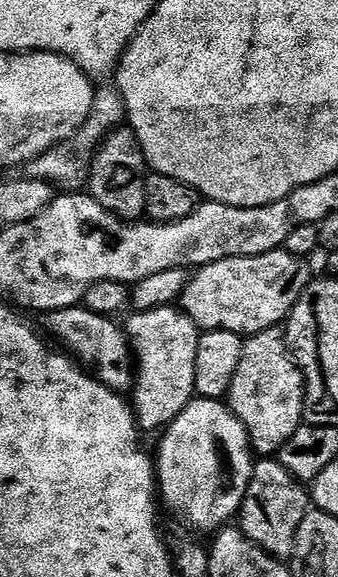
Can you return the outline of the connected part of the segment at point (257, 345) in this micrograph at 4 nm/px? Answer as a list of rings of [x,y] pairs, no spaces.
[[[282,328],[252,333],[244,340],[241,363],[237,366],[237,375],[233,375],[233,383],[225,401],[235,417],[242,422],[247,431],[247,438],[251,441],[252,450],[260,458],[267,459],[278,454],[279,449],[285,447],[289,439],[293,439],[293,435],[305,421],[307,382],[303,380],[303,370],[291,354],[291,348],[287,345],[287,334]]]

